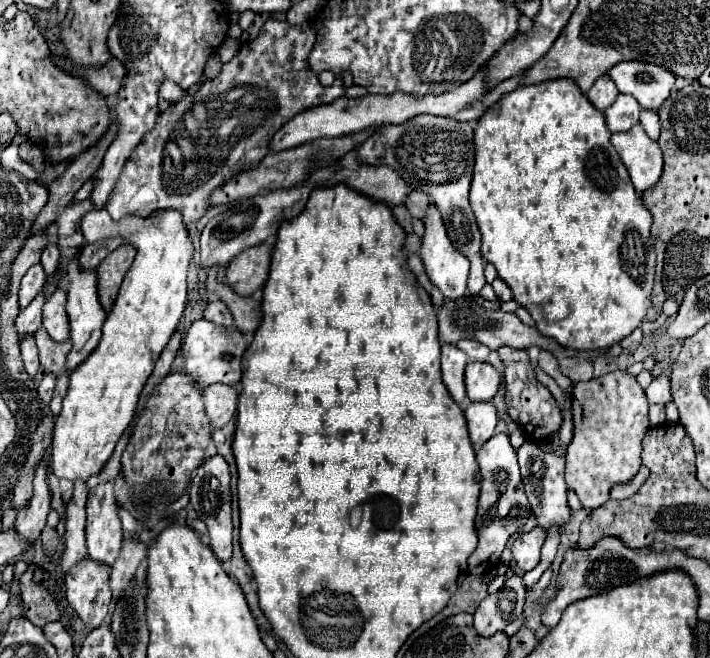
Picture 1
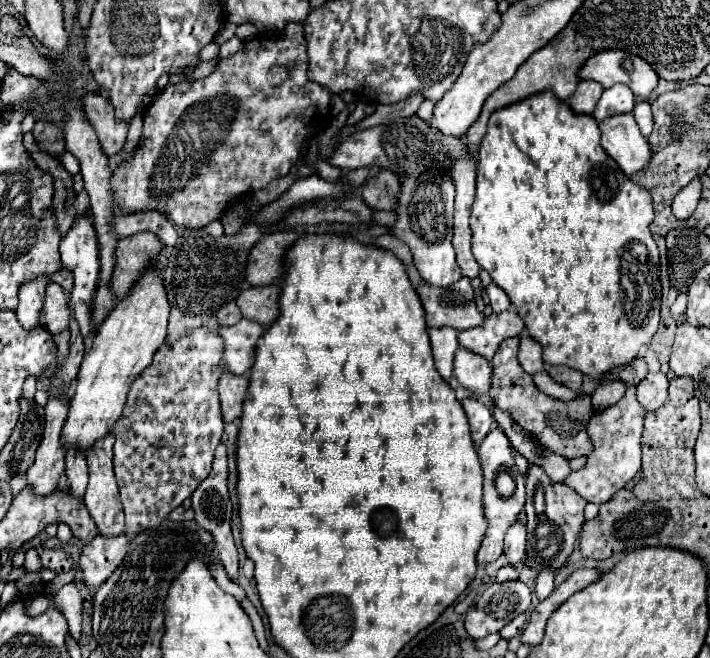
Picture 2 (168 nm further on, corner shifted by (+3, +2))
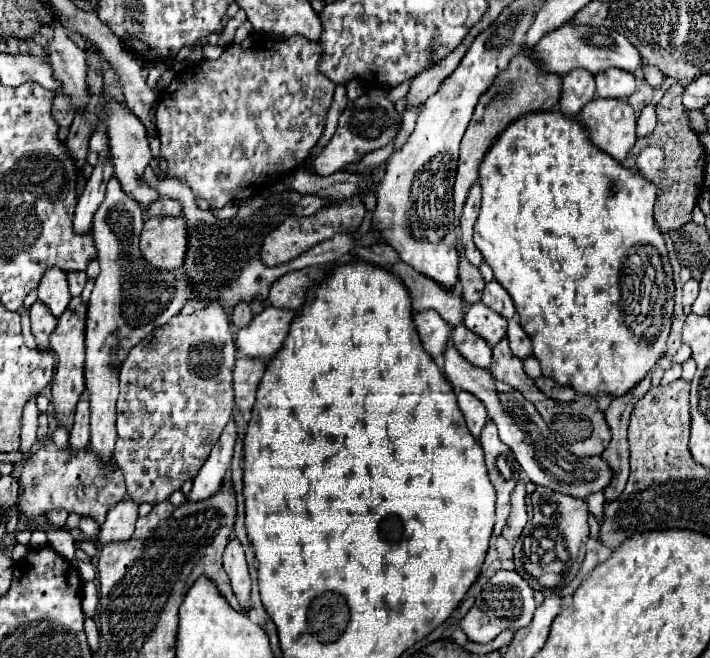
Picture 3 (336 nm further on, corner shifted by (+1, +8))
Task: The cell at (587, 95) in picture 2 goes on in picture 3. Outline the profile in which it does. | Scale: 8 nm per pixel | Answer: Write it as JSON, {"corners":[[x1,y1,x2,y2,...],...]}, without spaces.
{"corners":[[570,70,570,74,562,76,562,98,558,110,564,116,576,116,594,98,596,84,588,70]]}

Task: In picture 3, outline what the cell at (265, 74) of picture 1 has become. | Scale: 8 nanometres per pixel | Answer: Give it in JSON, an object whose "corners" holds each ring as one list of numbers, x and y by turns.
{"corners":[[250,36,242,44,224,48,218,60,200,60,176,72,168,88,160,92,156,110,160,148,168,160,170,178,186,180,194,196,204,198,216,210,230,200,250,198,272,178,300,166,322,136,336,86,318,70,320,56,322,46,302,36,274,42,256,42,256,36]]}

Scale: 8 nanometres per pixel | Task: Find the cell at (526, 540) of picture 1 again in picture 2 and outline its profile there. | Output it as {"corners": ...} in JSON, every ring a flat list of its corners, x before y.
{"corners":[[516,522,506,532,504,556,510,564,524,564,526,562,526,526,522,526,520,522]]}

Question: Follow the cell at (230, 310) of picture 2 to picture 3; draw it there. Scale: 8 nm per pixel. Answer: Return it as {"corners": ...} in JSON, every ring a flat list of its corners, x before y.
{"corners":[[242,302,234,308,232,324,234,324,234,328,242,328,242,326,248,326,252,322,252,318,254,318,254,312,250,310,250,306,246,302]]}

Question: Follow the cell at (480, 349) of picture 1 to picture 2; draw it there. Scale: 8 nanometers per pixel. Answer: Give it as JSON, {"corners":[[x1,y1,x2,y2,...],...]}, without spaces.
{"corners":[[506,310,499,314,492,313,482,326,460,332,458,342,462,348,476,352,490,360,494,356,498,344,510,336,518,336,522,328,524,328,524,322,516,314,516,310,514,312]]}

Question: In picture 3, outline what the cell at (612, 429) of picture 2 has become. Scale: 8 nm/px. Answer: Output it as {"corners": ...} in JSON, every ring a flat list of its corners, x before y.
{"corners":[[596,492,596,494,590,494,586,498,586,504,588,504,588,514,592,514,598,522,602,522,602,510,604,510,604,504,602,504,602,492]]}

